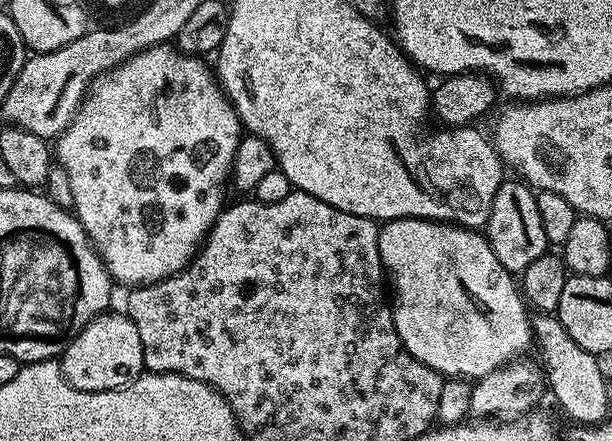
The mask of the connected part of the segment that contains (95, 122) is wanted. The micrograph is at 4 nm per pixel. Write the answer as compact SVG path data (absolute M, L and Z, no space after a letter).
M169 43L158 44L155 48L138 52L131 60L126 60L121 67L103 75L97 81L96 87L78 109L74 121L62 131L61 136L57 137L56 158L62 168L68 170L68 182L72 182L74 199L72 211L82 224L86 235L90 237L90 243L98 249L98 255L105 260L106 269L110 271L111 277L117 283L119 280L120 283L126 284L125 286L137 286L162 280L163 277L173 275L179 269L185 268L194 258L203 236L209 233L211 225L218 219L220 211L218 187L221 186L225 176L227 179L231 175L234 155L244 129L237 110L224 95L215 73L211 69L209 72L202 64L205 63L199 57L187 56Z

